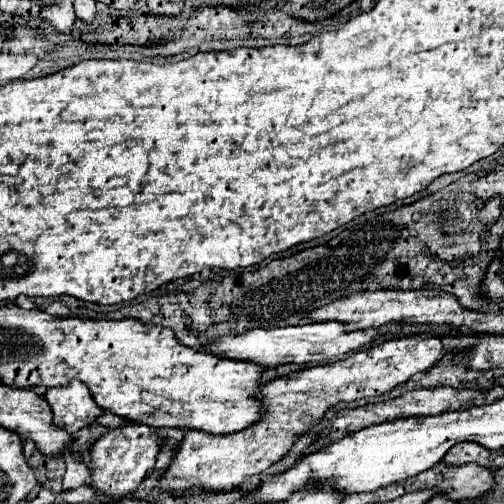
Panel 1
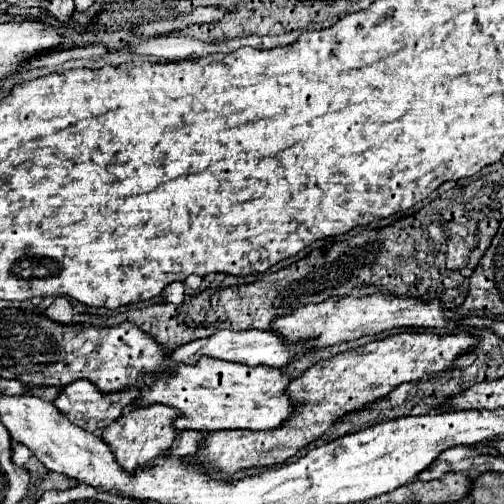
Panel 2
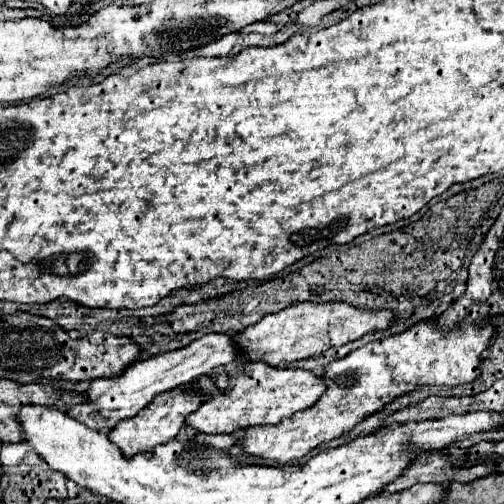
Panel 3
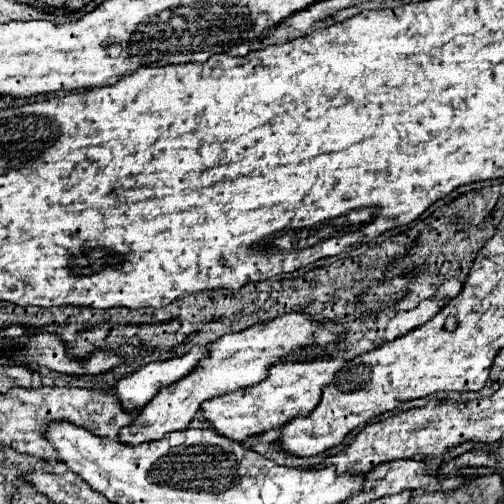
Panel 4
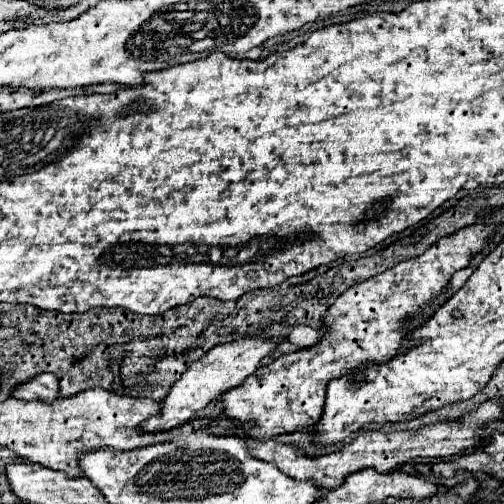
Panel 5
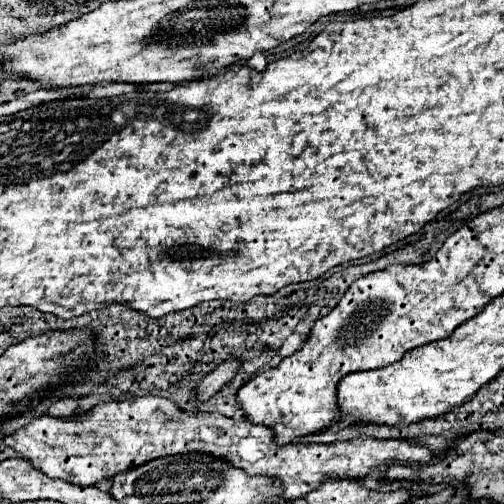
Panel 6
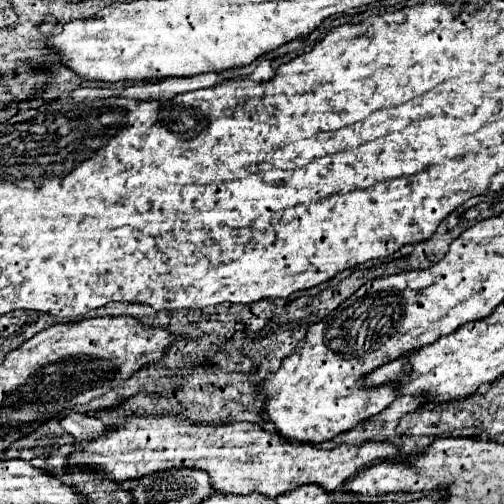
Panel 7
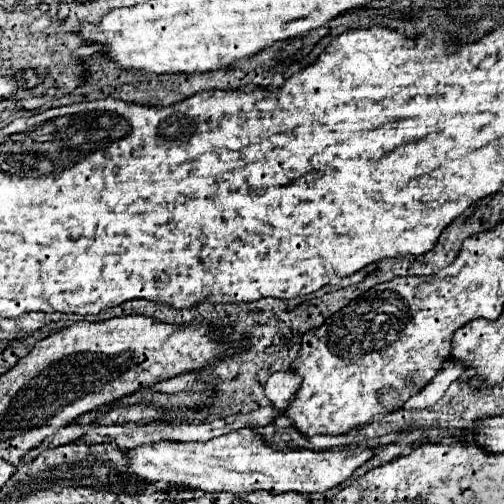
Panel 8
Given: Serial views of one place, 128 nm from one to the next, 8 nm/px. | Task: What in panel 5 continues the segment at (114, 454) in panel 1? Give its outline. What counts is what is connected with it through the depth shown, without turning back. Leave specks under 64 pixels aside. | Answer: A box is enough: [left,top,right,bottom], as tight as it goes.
[142,338,274,432]

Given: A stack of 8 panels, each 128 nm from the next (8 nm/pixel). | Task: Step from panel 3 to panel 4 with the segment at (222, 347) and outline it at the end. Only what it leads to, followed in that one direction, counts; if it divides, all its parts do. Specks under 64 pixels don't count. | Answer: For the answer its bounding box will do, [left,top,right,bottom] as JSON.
[114,346,208,412]

